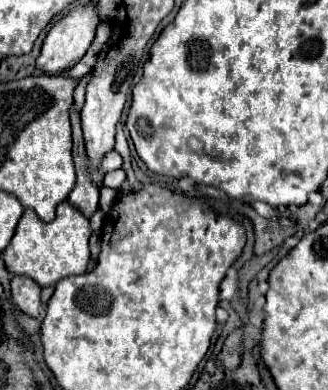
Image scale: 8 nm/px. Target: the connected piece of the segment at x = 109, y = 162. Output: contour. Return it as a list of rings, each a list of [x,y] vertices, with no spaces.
[[[115,149],[109,151],[109,153],[103,157],[103,161],[101,161],[103,173],[109,173],[109,171],[113,171],[113,169],[121,169],[121,165],[123,165],[123,157],[121,157]]]

